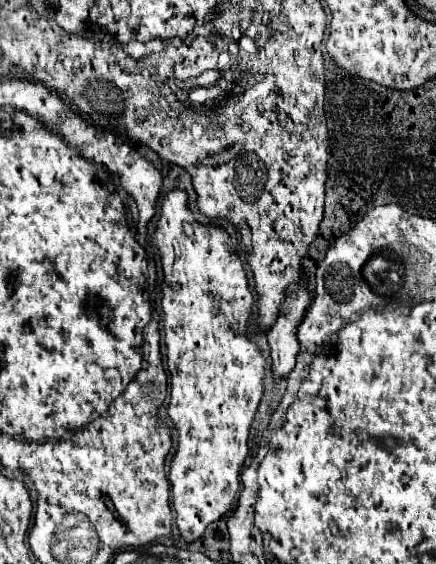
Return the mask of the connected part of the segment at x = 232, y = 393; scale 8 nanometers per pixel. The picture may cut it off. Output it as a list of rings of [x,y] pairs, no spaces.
[[[173,189],[169,191],[163,199],[161,199],[161,217],[157,223],[157,231],[153,233],[153,241],[159,247],[161,253],[161,263],[163,263],[163,271],[165,271],[165,281],[163,281],[163,323],[165,323],[165,333],[167,333],[167,365],[169,365],[169,373],[171,373],[171,403],[169,403],[169,419],[177,429],[179,435],[179,449],[173,457],[171,463],[171,471],[169,471],[169,481],[171,481],[171,489],[173,489],[173,507],[177,511],[177,519],[179,519],[179,531],[183,535],[185,541],[195,541],[203,535],[205,527],[211,525],[213,521],[219,521],[221,517],[231,515],[233,511],[233,501],[237,497],[239,491],[239,471],[243,467],[243,461],[249,453],[247,447],[247,437],[249,437],[249,425],[257,413],[261,395],[263,395],[263,373],[265,373],[265,359],[259,351],[259,347],[249,339],[251,331],[249,331],[249,315],[251,315],[251,305],[253,305],[253,295],[247,287],[247,277],[243,271],[243,265],[239,261],[239,255],[235,253],[235,243],[233,239],[221,231],[221,229],[213,229],[213,227],[205,227],[201,223],[195,221],[193,213],[187,207],[187,193]]]

